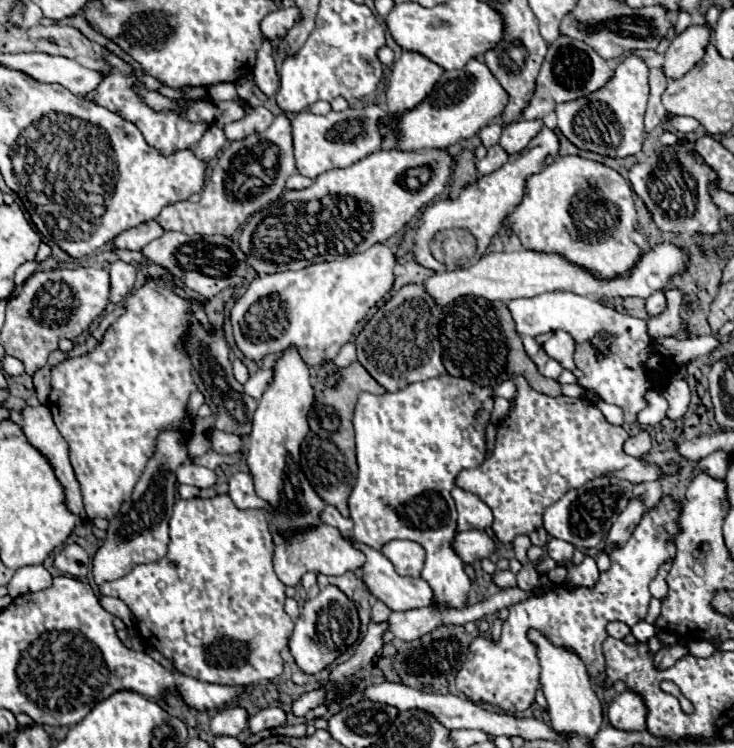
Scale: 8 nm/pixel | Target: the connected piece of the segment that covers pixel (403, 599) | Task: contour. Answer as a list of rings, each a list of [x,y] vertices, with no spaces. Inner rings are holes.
[[[354,544],[358,550],[362,550],[366,554],[366,564],[362,566],[362,572],[366,574],[364,576],[364,582],[368,584],[370,592],[382,600],[390,610],[396,610],[396,612],[406,612],[406,610],[414,610],[414,608],[428,608],[428,606],[436,606],[436,600],[434,600],[434,592],[432,588],[428,586],[426,580],[422,578],[414,578],[414,576],[398,576],[392,562],[378,550],[370,550],[368,546],[362,546],[362,544]]]

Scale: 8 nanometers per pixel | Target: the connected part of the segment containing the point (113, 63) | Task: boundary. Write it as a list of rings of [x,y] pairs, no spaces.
[[[108,52],[108,54],[104,54],[104,64],[108,70],[104,72],[104,78],[98,84],[98,88],[94,88],[90,94],[86,94],[86,100],[96,102],[96,104],[108,108],[110,112],[122,116],[124,120],[136,124],[136,128],[144,134],[146,142],[154,150],[158,150],[164,156],[170,156],[178,150],[192,148],[204,136],[204,132],[208,130],[206,122],[190,122],[188,118],[184,118],[176,110],[154,110],[154,108],[150,108],[138,94],[138,86],[142,84],[142,80],[134,74],[134,68],[126,60],[122,60],[114,52]]]

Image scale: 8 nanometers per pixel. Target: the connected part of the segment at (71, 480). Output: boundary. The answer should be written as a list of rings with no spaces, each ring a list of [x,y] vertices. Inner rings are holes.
[[[36,406],[36,408],[22,408],[22,432],[26,434],[26,440],[50,462],[52,470],[54,470],[54,476],[58,478],[58,482],[64,486],[64,504],[66,508],[74,514],[74,516],[80,516],[80,520],[86,520],[86,512],[84,512],[84,504],[82,504],[82,494],[80,494],[80,486],[78,486],[78,480],[74,478],[74,470],[70,466],[70,460],[68,460],[68,444],[66,440],[62,438],[62,434],[58,432],[54,420],[52,420],[52,414],[46,406]]]

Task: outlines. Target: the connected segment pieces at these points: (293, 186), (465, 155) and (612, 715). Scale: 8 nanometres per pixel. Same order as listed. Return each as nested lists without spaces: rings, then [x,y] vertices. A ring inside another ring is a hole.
[[[294,174],[294,176],[290,176],[288,180],[286,180],[286,188],[288,190],[302,190],[302,188],[306,188],[306,186],[310,186],[312,184],[312,180],[310,178],[302,178],[300,174]]]
[[[462,150],[458,156],[456,156],[456,168],[454,168],[454,178],[450,182],[450,196],[456,198],[458,192],[470,184],[470,182],[476,182],[478,178],[478,170],[476,170],[476,164],[474,164],[474,154],[470,150]]]
[[[618,694],[606,710],[608,722],[626,732],[642,732],[646,730],[646,706],[642,706],[642,698],[638,694]]]

